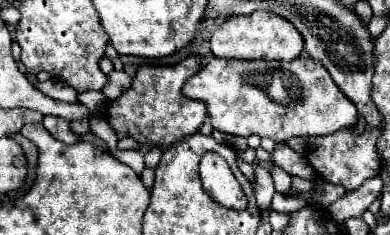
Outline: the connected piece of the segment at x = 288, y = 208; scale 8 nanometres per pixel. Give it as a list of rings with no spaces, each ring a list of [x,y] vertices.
[[[276,193],[272,199],[272,209],[280,211],[280,213],[294,213],[294,209],[304,207],[306,201],[300,197],[286,197],[282,193]]]

